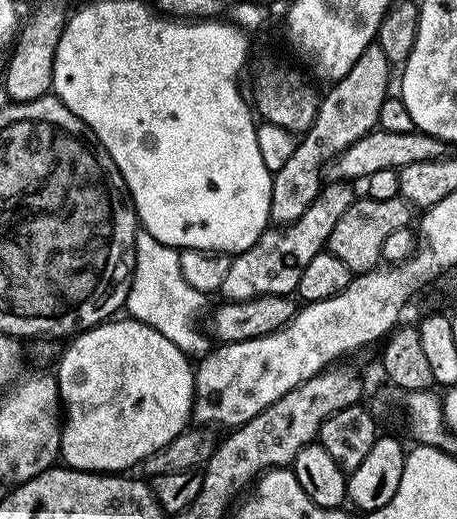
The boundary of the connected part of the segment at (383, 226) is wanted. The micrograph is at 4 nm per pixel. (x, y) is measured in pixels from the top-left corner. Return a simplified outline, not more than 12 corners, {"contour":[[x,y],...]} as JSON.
{"contour":[[358,198],[327,249],[355,273],[408,225],[410,203]]}

